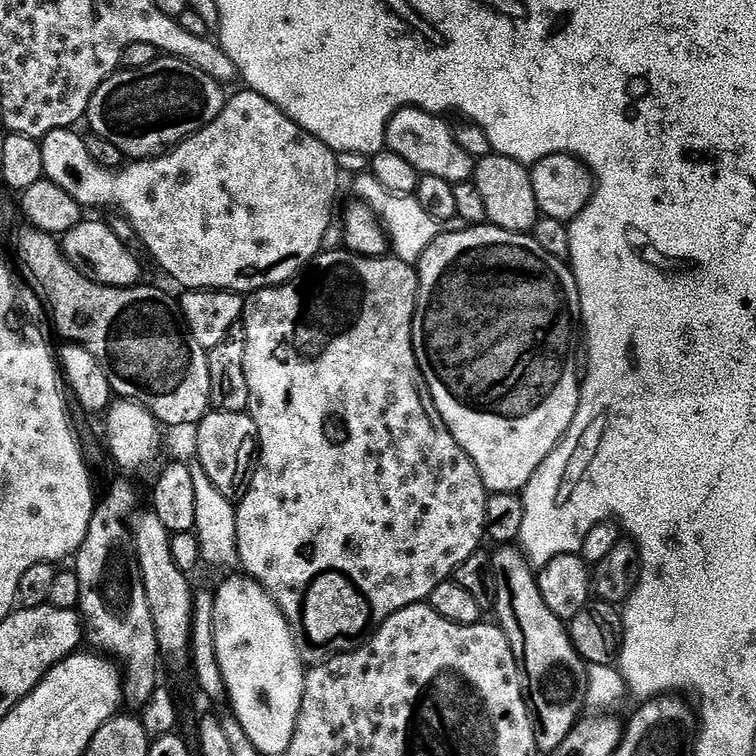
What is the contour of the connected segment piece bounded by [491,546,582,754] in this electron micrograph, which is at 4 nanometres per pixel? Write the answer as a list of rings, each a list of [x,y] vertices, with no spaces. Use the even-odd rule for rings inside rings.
[[[504,546],[496,550],[500,552],[491,553],[496,579],[494,616],[497,616],[495,619],[498,626],[506,634],[510,650],[514,650],[516,665],[520,668],[537,749],[541,753],[550,754],[578,722],[575,704],[576,698],[578,700],[576,667],[581,667],[582,661],[568,636],[565,621],[559,620],[546,606],[546,602],[542,602],[533,569],[514,548]]]

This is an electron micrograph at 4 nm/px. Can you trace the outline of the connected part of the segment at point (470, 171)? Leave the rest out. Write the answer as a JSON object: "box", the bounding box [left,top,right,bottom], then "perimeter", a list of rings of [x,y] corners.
{"box":[384,108,474,184],"perimeter":[[[404,108],[400,112],[394,113],[388,122],[388,127],[384,130],[384,142],[387,151],[399,154],[401,158],[406,158],[414,170],[418,170],[421,176],[433,176],[434,178],[446,178],[446,182],[451,184],[463,184],[471,181],[474,176],[474,158],[454,142],[452,124],[447,119],[439,115],[425,112],[423,108]]]}

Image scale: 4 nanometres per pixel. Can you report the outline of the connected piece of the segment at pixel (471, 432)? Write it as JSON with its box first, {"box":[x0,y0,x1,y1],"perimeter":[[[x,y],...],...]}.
{"box":[412,222,582,494],"perimeter":[[[487,222],[464,226],[461,229],[461,232],[441,231],[436,241],[425,250],[418,261],[420,285],[412,323],[414,354],[438,414],[446,422],[448,432],[454,434],[458,446],[462,446],[462,450],[466,450],[466,454],[474,462],[484,487],[492,494],[520,494],[538,470],[538,466],[542,466],[544,459],[553,452],[566,434],[566,430],[574,422],[574,414],[580,405],[582,380],[578,372],[576,376],[576,360],[572,357],[572,347],[575,346],[576,340],[578,344],[580,291],[571,267],[563,260],[550,258],[550,254],[546,254],[546,250],[542,250],[542,246],[538,246],[538,242],[534,242],[531,235],[495,228],[493,224]]]}

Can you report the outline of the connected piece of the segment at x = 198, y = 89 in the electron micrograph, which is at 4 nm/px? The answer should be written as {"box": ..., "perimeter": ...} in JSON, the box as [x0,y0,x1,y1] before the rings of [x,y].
{"box":[86,58,225,161],"perimeter":[[[158,58],[150,62],[150,66],[142,66],[142,70],[118,70],[109,80],[102,82],[102,86],[98,86],[88,107],[86,124],[92,127],[91,131],[95,135],[116,146],[125,158],[138,161],[163,156],[209,124],[225,103],[225,93],[220,93],[223,92],[221,85],[201,76],[193,64],[175,58]]]}

